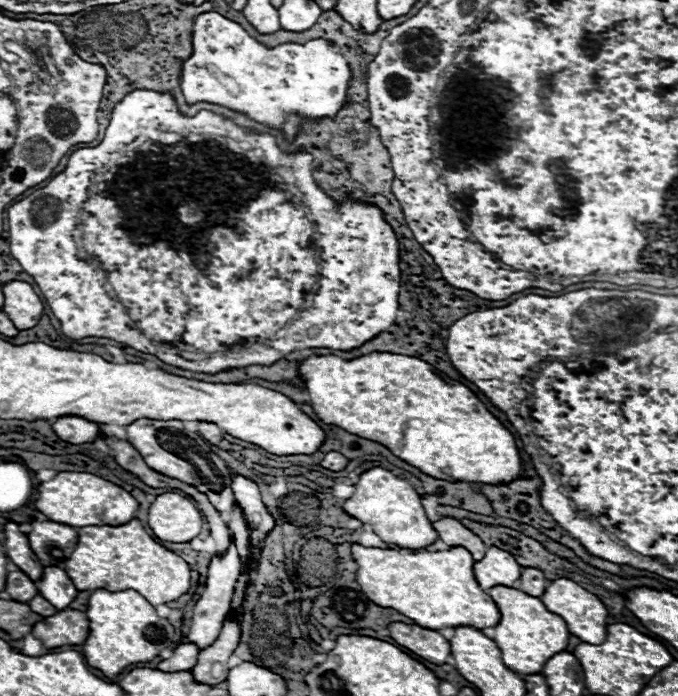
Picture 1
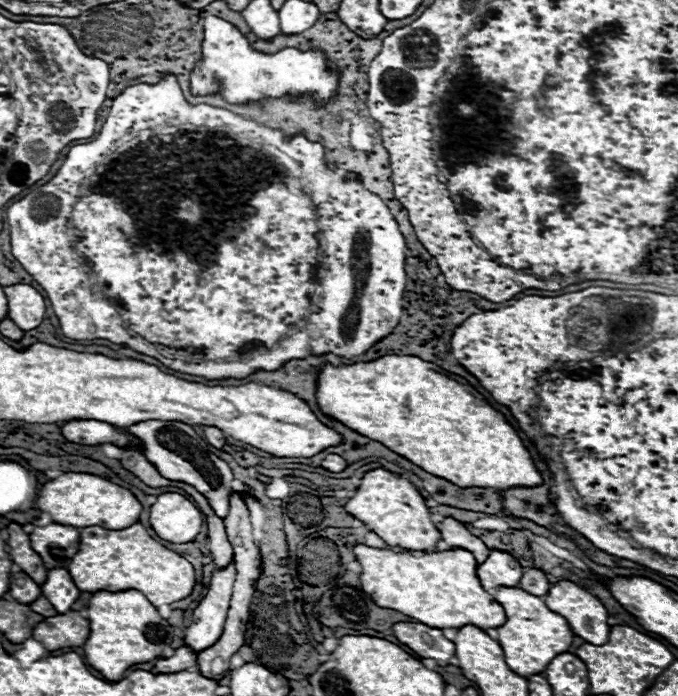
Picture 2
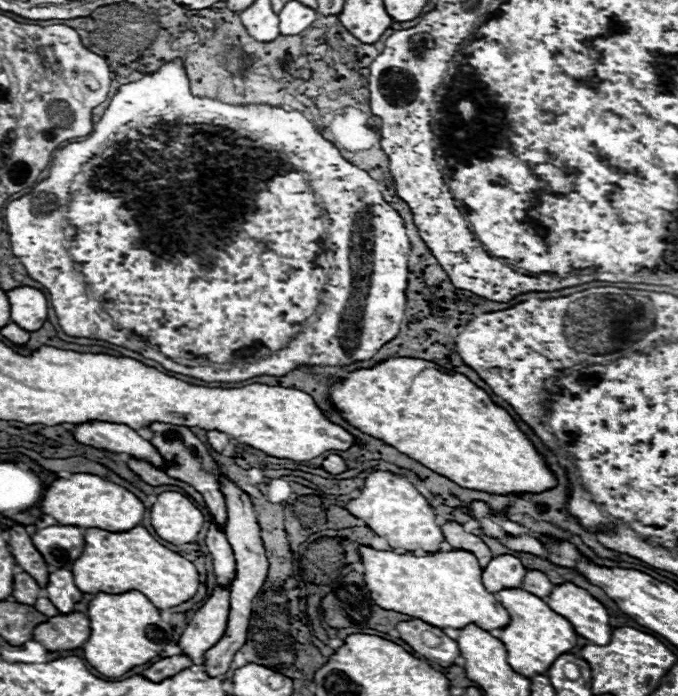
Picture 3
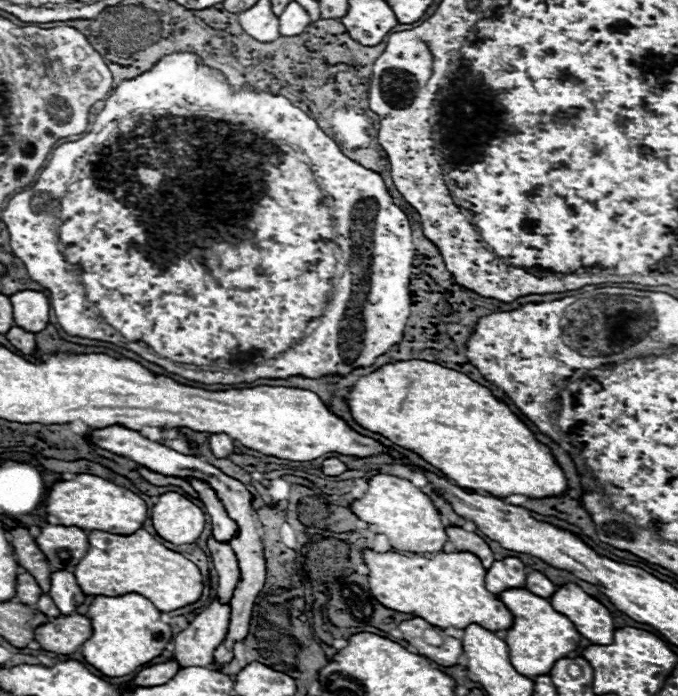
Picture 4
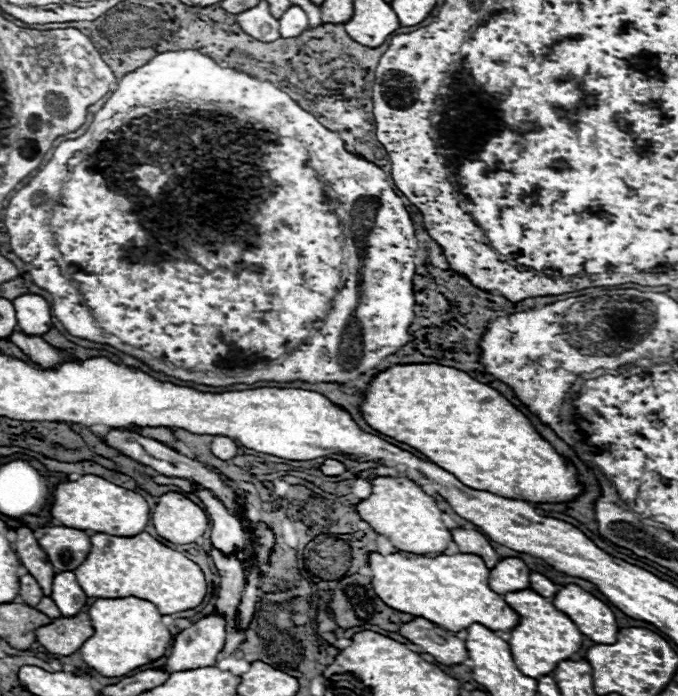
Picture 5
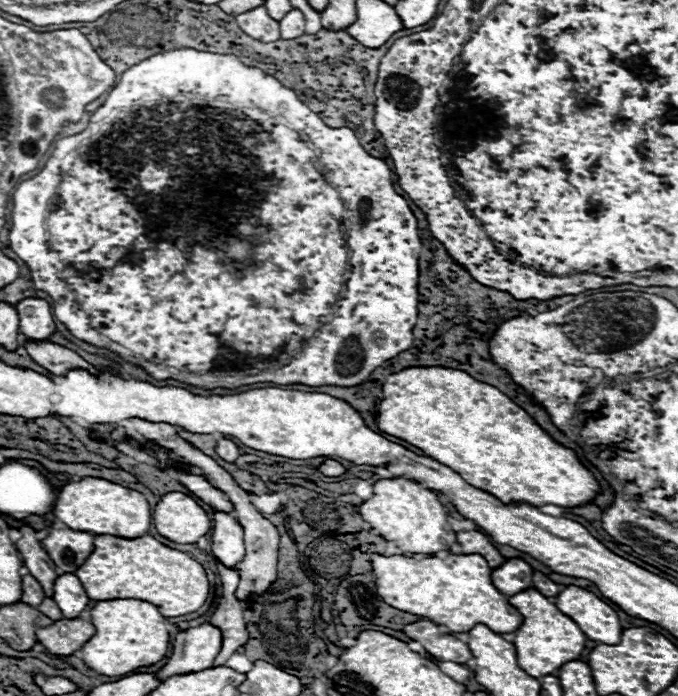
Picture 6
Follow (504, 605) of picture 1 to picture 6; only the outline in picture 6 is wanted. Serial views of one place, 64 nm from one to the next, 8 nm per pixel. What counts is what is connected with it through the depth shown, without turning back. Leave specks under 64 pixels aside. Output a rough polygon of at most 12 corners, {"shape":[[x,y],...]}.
{"shape":[[528,588],[508,602],[514,632],[528,676],[554,674],[586,642],[572,618]]}

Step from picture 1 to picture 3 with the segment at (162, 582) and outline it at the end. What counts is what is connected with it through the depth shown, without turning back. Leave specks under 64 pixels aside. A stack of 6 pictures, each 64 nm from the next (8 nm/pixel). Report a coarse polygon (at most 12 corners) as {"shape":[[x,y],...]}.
{"shape":[[142,526],[84,530],[82,592],[190,600],[194,564]]}

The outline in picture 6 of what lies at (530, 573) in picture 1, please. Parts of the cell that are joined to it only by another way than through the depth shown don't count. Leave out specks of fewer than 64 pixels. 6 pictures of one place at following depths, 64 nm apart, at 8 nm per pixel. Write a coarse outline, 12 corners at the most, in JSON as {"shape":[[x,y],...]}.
{"shape":[[534,572],[532,588],[546,598],[556,596],[564,586]]}

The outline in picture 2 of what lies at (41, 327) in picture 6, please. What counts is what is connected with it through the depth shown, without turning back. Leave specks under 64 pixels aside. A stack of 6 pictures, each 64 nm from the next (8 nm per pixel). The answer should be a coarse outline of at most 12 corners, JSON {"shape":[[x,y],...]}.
{"shape":[[30,284],[4,288],[18,328],[44,320],[44,298]]}

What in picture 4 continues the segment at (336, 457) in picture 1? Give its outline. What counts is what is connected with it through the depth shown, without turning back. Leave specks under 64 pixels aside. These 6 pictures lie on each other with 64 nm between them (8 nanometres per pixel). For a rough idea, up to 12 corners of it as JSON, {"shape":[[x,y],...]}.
{"shape":[[328,458],[322,464],[322,472],[338,476],[348,470],[338,458]]}

